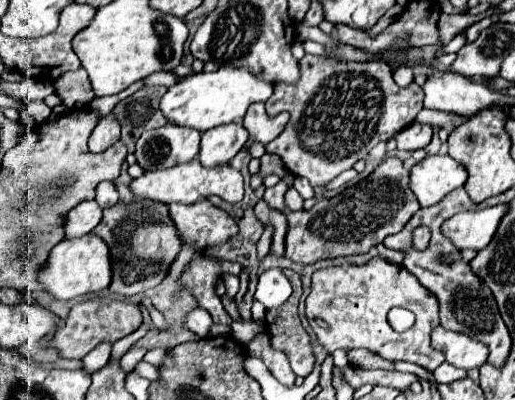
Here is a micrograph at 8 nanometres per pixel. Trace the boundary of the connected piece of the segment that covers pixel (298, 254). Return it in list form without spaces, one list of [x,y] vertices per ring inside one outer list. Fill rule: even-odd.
[[[388,157],[384,163],[376,167],[376,171],[370,177],[356,183],[356,187],[348,187],[346,191],[342,191],[332,199],[322,197],[310,211],[302,209],[294,213],[286,209],[284,194],[293,186],[294,178],[294,175],[289,174],[275,186],[266,188],[264,201],[286,215],[288,233],[286,233],[284,255],[296,263],[316,263],[318,259],[326,257],[366,253],[370,247],[382,243],[386,235],[398,233],[410,221],[410,217],[420,209],[418,199],[410,191],[410,173],[402,167],[402,161],[396,157]],[[358,189],[360,189],[360,209],[358,209]]]

